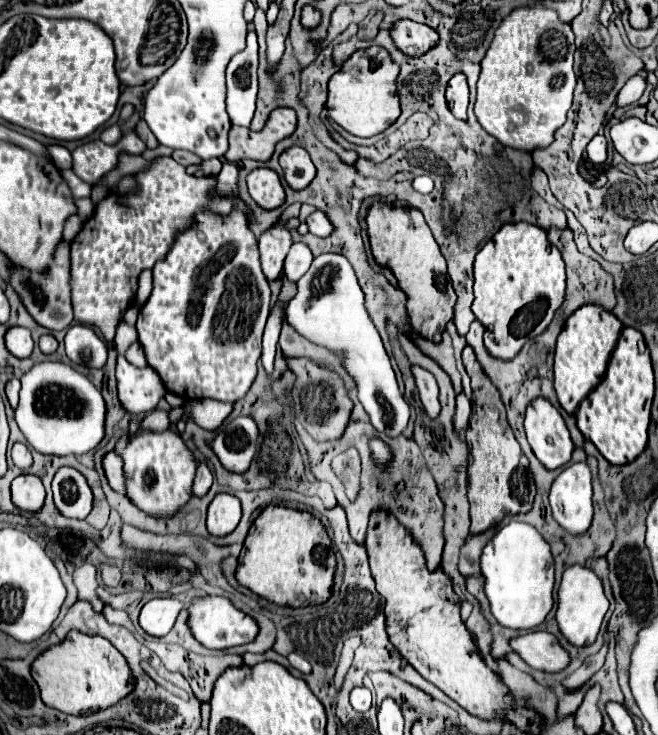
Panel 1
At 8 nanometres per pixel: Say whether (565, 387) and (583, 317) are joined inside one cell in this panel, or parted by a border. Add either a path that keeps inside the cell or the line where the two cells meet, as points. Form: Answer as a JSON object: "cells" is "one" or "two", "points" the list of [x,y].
{"cells":"one","points":[[577,353]]}

